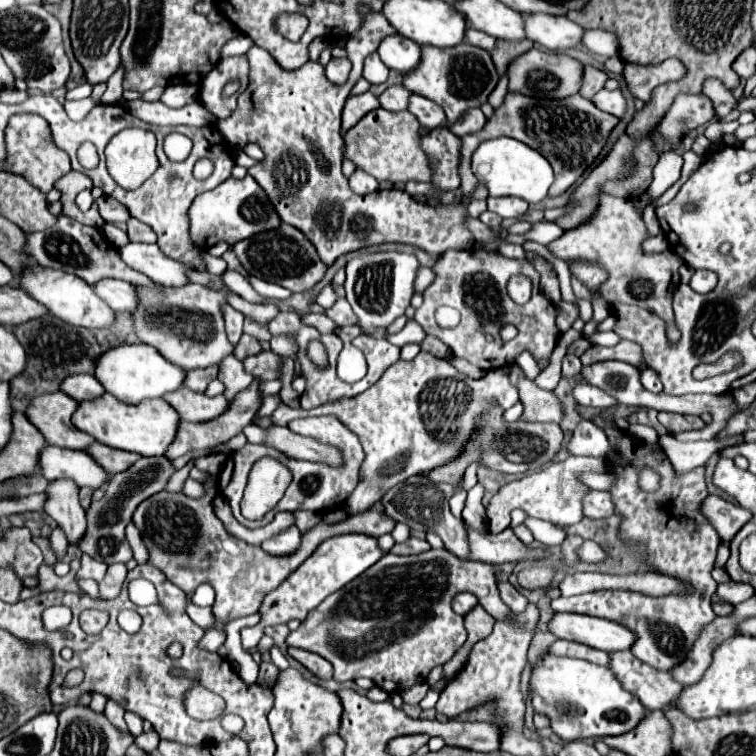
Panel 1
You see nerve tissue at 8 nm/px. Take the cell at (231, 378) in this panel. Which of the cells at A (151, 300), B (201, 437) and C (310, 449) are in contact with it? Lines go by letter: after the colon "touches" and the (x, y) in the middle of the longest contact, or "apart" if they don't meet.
A: touches (224, 357)
B: touches (241, 391)
C: apart

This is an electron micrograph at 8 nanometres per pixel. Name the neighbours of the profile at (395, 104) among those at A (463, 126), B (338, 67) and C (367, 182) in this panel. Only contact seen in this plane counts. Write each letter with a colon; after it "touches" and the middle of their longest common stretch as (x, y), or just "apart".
A: apart
B: apart
C: apart

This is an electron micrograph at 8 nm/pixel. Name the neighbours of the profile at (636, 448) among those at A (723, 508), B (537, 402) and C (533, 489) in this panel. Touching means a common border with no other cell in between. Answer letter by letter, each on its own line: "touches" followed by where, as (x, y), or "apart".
A: touches (706, 519)
B: apart
C: touches (606, 464)

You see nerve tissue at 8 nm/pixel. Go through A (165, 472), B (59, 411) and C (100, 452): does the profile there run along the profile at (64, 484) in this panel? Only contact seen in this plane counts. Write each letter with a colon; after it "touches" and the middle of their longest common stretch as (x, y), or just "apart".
A: touches (85, 529)
B: apart
C: apart

